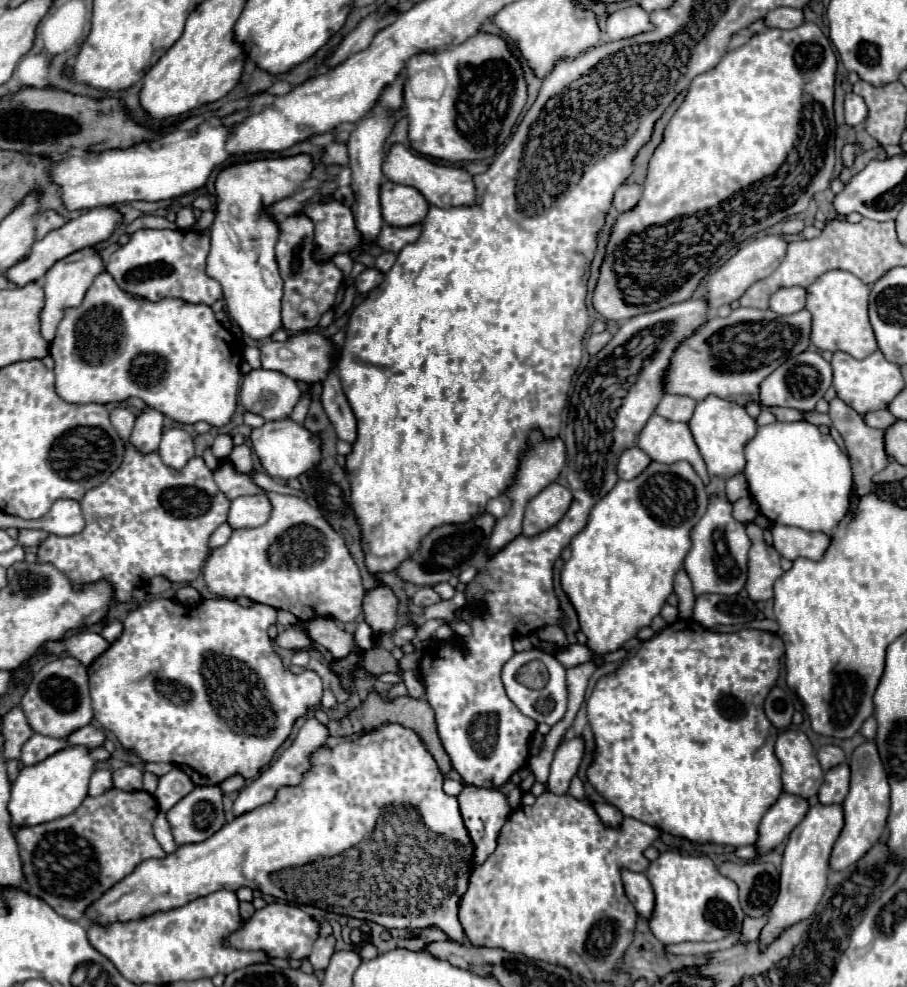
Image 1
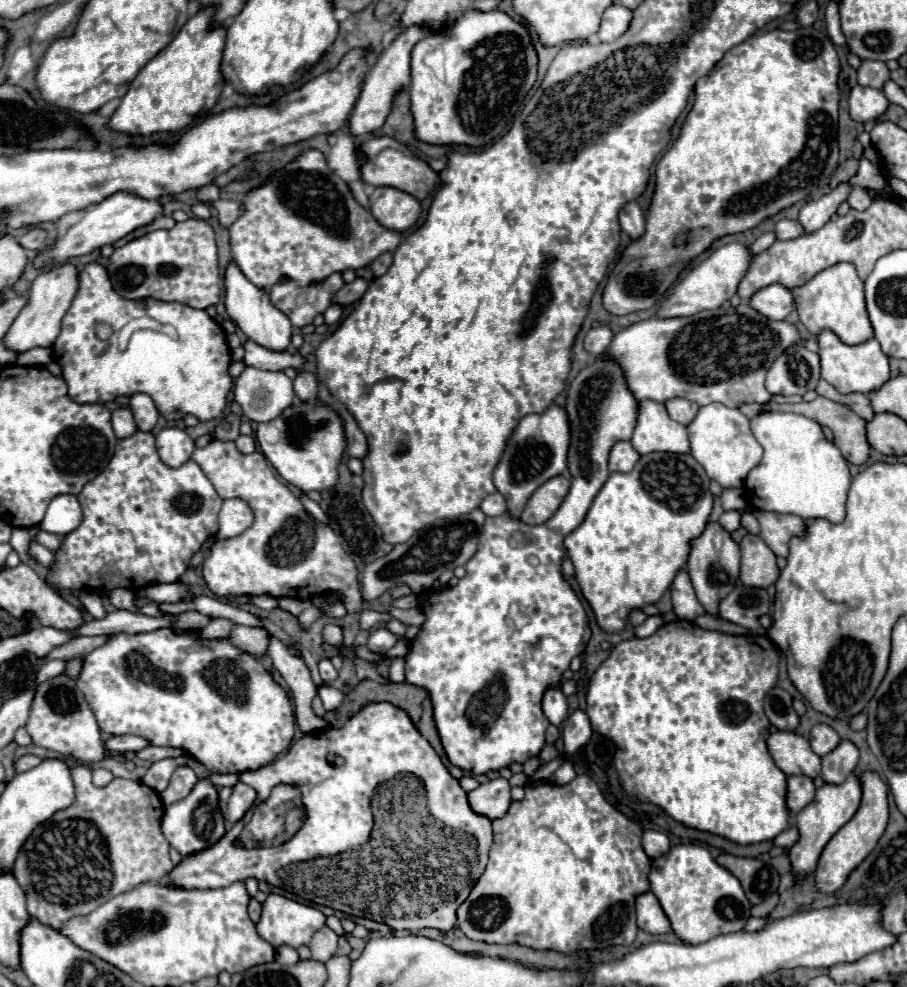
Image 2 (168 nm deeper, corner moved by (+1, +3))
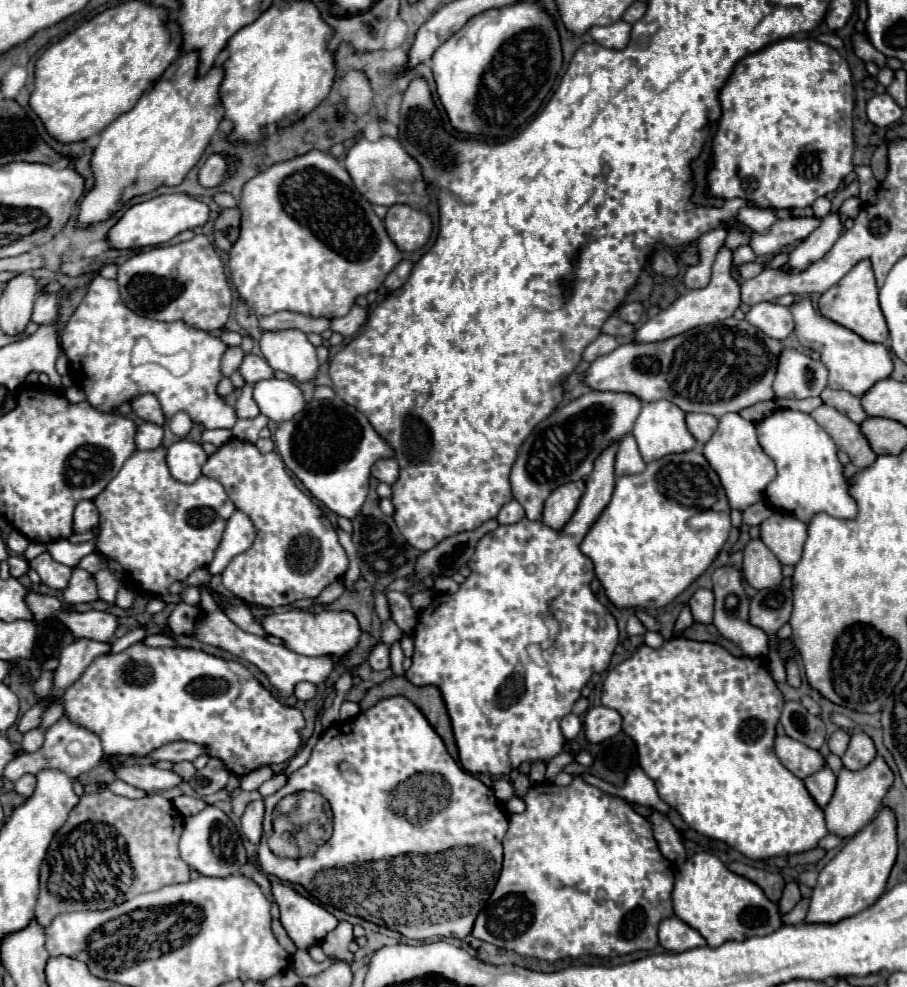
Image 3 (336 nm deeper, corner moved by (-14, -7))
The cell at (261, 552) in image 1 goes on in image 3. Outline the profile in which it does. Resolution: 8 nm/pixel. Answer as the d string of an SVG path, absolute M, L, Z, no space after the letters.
M231 439L227 443L229 445L221 445L207 459L207 463L203 465L203 475L217 479L225 487L235 507L247 513L255 529L259 531L255 543L245 553L237 555L221 573L223 587L231 591L235 597L263 607L287 607L289 603L299 599L315 599L325 587L339 581L347 571L347 555L337 541L335 527L323 515L323 511L301 489L297 489L297 485L285 471L285 463L275 451L263 455L257 451L255 445L239 439Z

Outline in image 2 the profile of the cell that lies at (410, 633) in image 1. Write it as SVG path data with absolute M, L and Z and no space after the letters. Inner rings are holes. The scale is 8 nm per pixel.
M376 629L376 631L370 633L366 647L368 647L368 651L372 651L372 653L384 655L390 647L394 647L396 641L398 641L398 637L396 637L394 633L390 633L388 629ZM382 651L384 651L384 653L382 653Z

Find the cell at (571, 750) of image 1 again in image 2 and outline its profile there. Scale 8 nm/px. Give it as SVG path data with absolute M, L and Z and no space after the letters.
M576 709L562 725L562 739L566 753L568 755L576 753L582 745L586 745L590 735L592 735L592 727L588 715L582 709Z

